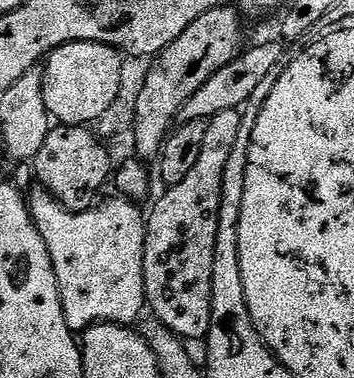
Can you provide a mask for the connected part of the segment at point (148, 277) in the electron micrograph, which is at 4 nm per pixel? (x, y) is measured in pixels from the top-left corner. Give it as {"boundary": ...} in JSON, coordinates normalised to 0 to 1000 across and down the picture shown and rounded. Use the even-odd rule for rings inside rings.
{"boundary":[[[678,288],[636,291],[624,302],[602,302],[596,317],[579,325],[579,368],[568,384],[568,407],[556,418],[545,450],[511,471],[511,481],[480,489],[469,500],[472,511],[429,545],[427,561],[412,563],[415,616],[410,619],[410,661],[404,664],[404,754],[410,757],[410,796],[421,825],[441,836],[446,854],[503,889],[508,899],[568,897],[582,902],[590,873],[596,870],[596,749],[602,746],[602,672],[613,661],[613,608],[619,606],[619,569],[624,566],[624,468],[636,460],[636,437],[647,431],[647,407],[658,407],[658,384],[669,376],[669,352],[681,347],[681,312],[686,310]]]}

